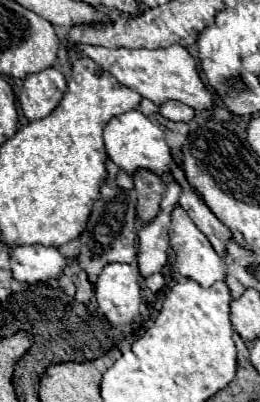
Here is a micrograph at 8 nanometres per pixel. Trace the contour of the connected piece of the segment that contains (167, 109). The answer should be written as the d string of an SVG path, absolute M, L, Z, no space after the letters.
M165 101L161 105L161 115L169 121L191 121L195 111L189 105L183 105L179 101Z

